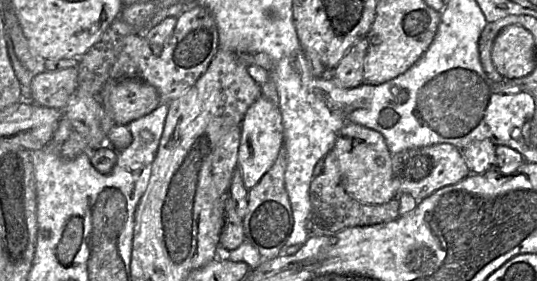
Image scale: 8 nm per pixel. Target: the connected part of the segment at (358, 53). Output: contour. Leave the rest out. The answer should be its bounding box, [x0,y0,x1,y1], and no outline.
[334,37,368,88]

